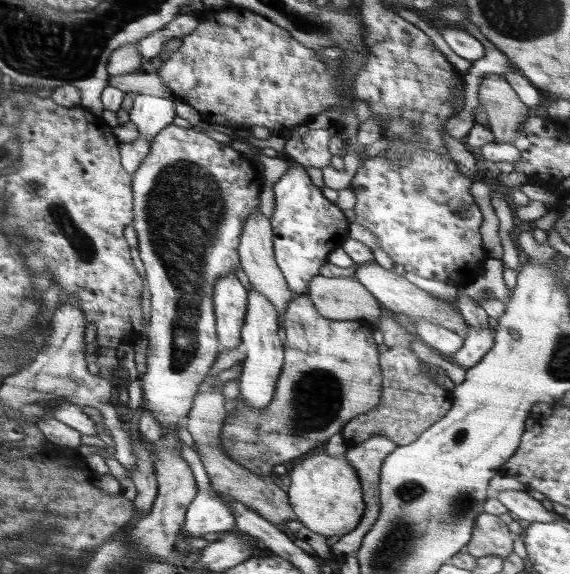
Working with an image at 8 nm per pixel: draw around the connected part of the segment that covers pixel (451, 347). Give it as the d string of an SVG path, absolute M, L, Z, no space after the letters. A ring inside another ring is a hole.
M415 320L413 323L416 328L416 336L420 337L420 341L431 346L444 357L458 351L464 343L464 339L458 333L431 324L429 321Z

